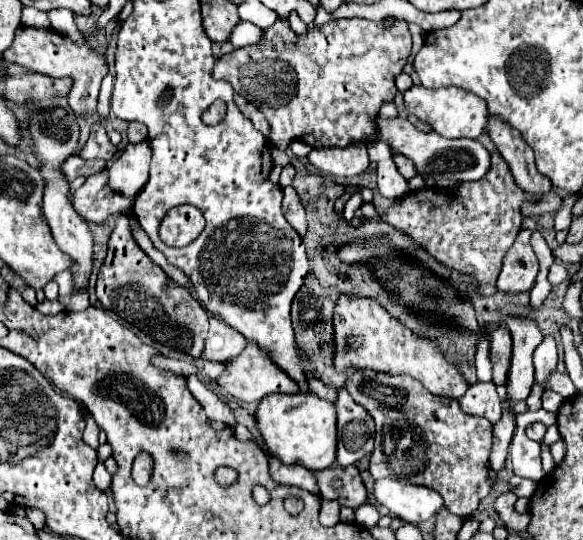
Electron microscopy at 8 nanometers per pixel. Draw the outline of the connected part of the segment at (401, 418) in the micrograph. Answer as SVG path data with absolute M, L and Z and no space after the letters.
M349 370L347 372L347 390L355 402L363 404L367 412L375 418L375 450L371 456L369 472L375 480L379 478L395 478L399 482L411 482L415 486L425 486L441 494L445 508L451 514L471 516L481 498L485 498L493 482L489 478L489 450L491 450L491 436L493 424L487 418L469 416L459 408L455 398L445 398L431 394L419 380L411 376L391 376L375 370Z

